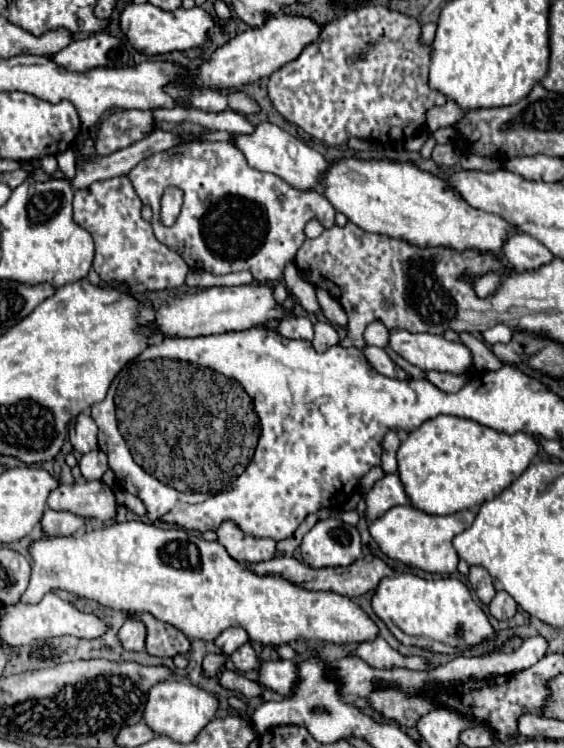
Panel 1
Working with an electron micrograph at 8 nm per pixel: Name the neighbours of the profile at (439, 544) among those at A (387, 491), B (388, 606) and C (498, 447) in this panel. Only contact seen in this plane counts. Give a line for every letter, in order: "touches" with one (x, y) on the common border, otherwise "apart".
A: touches (388, 509)
B: touches (441, 575)
C: touches (438, 514)

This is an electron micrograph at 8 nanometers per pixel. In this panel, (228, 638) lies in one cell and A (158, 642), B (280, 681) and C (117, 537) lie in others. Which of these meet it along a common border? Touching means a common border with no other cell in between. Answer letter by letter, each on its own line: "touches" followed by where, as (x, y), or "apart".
A: apart
B: apart
C: touches (235, 626)

